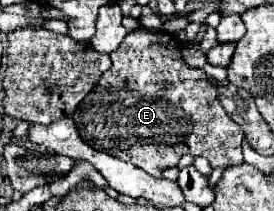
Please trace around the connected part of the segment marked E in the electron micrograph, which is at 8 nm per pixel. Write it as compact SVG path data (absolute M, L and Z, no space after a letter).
M138 28L122 40L120 48L114 50L110 58L112 68L100 76L96 88L72 114L78 134L84 142L100 152L108 152L114 158L132 162L156 178L160 178L162 170L174 168L184 154L204 156L212 164L212 168L224 168L244 162L240 148L244 140L242 128L236 126L236 122L224 112L218 100L218 88L210 84L206 72L184 64L182 44L174 34Z

